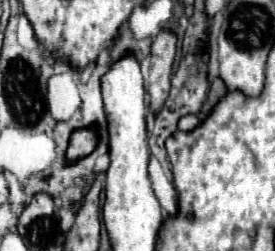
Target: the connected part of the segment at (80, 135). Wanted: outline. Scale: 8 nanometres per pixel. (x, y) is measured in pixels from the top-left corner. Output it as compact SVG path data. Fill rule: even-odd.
M94 126L74 130L66 148L66 160L68 162L78 162L84 156L88 156L98 144L98 132Z

